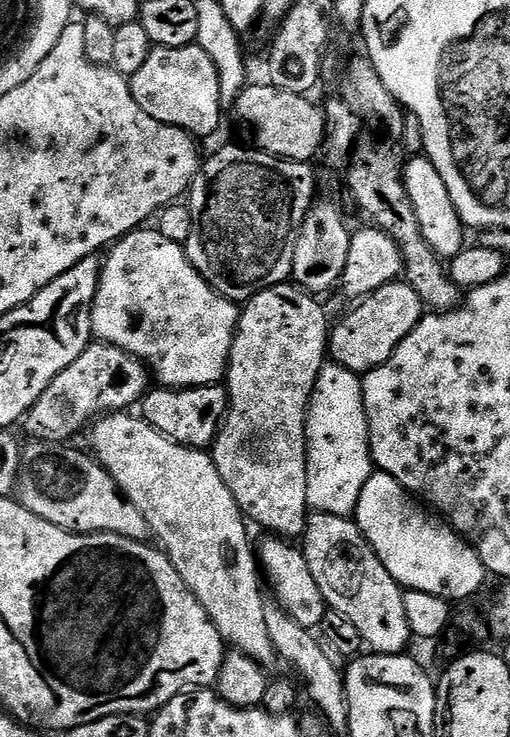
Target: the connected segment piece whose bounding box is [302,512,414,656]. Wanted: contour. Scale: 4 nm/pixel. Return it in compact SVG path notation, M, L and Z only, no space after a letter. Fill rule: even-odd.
M312 512L306 521L302 551L325 605L342 618L350 618L358 626L361 641L367 647L369 644L373 653L399 656L409 651L408 643L413 643L414 637L410 622L406 622L405 589L376 557L355 519Z

